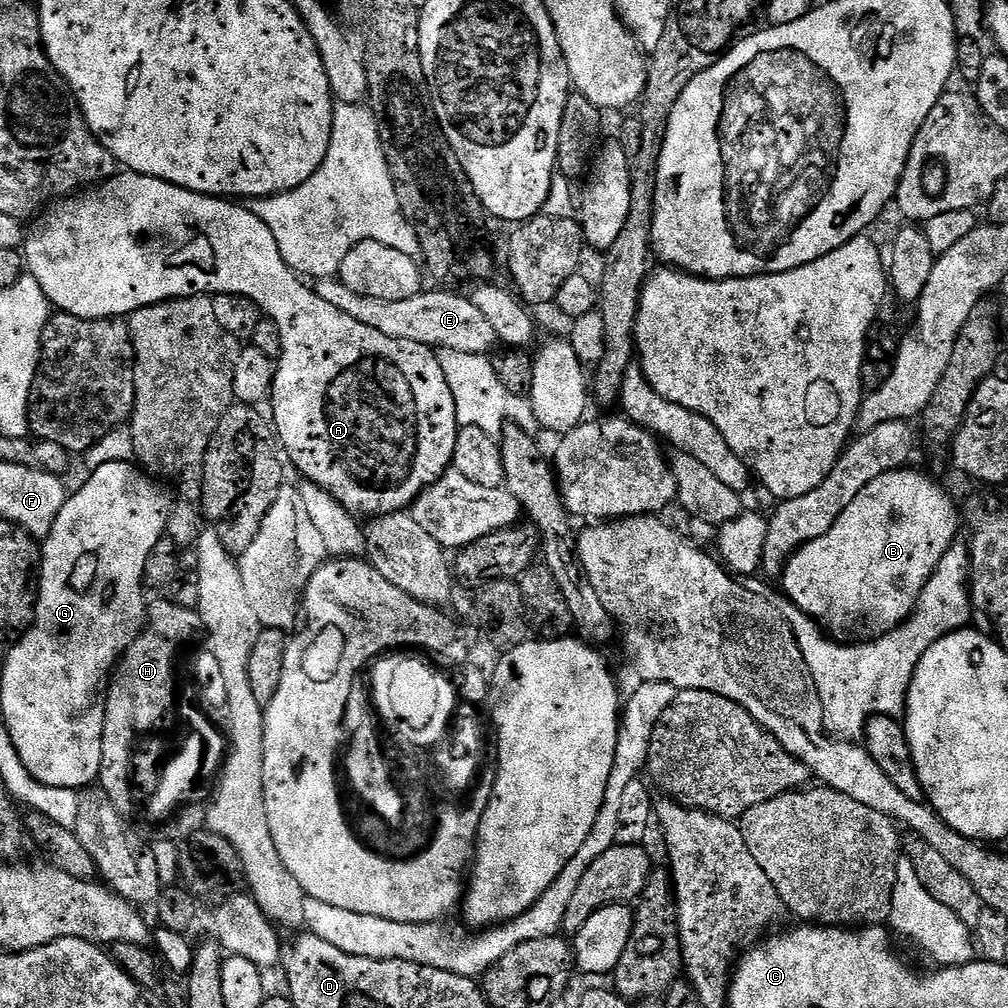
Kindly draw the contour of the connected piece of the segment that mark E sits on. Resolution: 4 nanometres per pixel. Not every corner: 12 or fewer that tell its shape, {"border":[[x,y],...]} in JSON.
{"border":[[336,278],[322,302],[386,338],[468,356],[491,353],[494,326],[467,295],[421,290],[383,300]]}

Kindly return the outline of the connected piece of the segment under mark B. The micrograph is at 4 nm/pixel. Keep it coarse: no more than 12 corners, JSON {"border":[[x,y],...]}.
{"border":[[884,472],[782,569],[829,633],[885,636],[957,543],[951,494]]}

